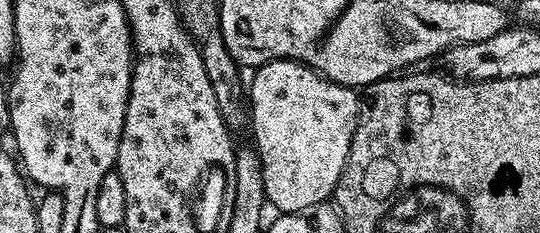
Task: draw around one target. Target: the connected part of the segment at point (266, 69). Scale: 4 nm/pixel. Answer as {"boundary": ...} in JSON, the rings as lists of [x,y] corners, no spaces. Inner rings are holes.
{"boundary":[[[272,61],[258,65],[252,70],[253,82],[247,85],[247,100],[253,141],[257,155],[261,159],[265,199],[277,208],[278,214],[298,213],[307,207],[329,201],[333,189],[339,183],[349,148],[353,142],[353,132],[357,126],[359,97],[348,85],[328,81],[322,73],[299,61]]]}

